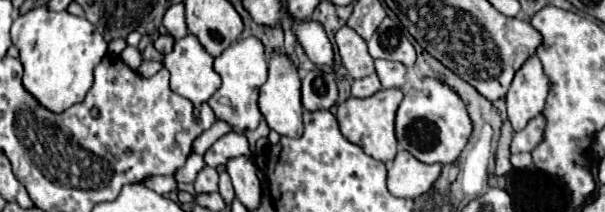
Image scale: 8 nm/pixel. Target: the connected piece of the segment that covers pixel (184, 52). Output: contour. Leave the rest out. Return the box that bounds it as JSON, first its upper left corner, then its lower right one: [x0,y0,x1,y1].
[164,34,220,106]

